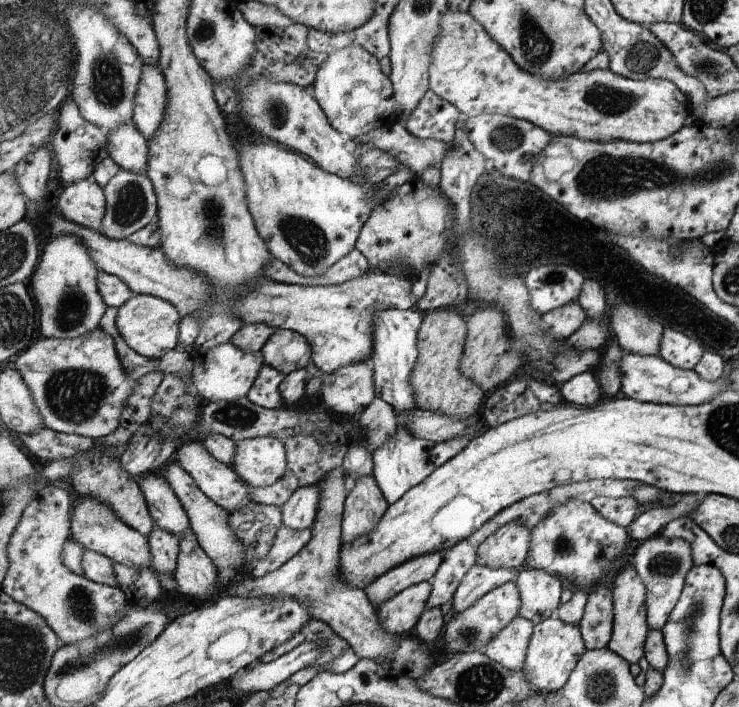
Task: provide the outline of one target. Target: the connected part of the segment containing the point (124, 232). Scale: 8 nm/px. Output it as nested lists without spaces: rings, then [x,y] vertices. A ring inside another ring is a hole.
[[[121,168],[119,174],[107,184],[105,190],[107,216],[103,220],[103,226],[99,229],[103,234],[107,234],[115,240],[128,239],[157,218],[159,212],[158,196],[149,175]]]

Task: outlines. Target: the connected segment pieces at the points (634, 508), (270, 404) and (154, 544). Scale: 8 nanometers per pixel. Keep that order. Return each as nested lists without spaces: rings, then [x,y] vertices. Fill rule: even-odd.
[[[599,496],[591,502],[607,520],[629,528],[638,517],[640,502],[635,497],[611,498]]]
[[[263,363],[259,378],[255,381],[254,387],[251,388],[248,398],[251,402],[268,409],[288,406],[280,393],[280,386],[285,377],[286,374]]]
[[[157,524],[154,526],[149,538],[151,552],[154,554],[153,568],[159,574],[175,575],[178,568],[178,558],[181,554],[181,538]]]

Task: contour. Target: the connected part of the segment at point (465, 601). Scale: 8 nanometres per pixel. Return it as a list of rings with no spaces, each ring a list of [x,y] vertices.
[[[473,565],[452,598],[452,612],[465,612],[471,606],[475,606],[482,596],[503,584],[516,581],[517,577],[517,572],[512,568],[494,569]]]

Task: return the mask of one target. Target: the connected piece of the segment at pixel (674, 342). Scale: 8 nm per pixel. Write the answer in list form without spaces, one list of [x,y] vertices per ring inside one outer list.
[[[673,328],[664,329],[662,351],[659,354],[675,368],[694,369],[705,353],[699,342],[685,336],[683,332]]]

